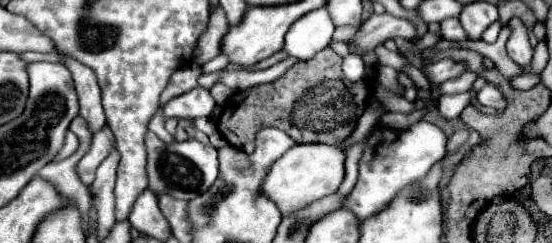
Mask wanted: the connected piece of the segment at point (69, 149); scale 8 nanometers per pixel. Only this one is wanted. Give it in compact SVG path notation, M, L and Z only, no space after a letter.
M67 132L67 136L65 136L65 144L63 144L63 148L59 150L59 154L55 156L55 162L69 158L69 156L77 150L77 146L79 146L79 138L77 138L73 132Z

